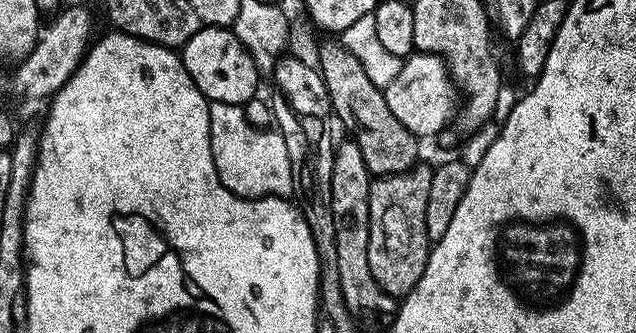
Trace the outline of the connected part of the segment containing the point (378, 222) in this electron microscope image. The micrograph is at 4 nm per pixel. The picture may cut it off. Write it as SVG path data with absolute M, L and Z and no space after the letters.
M416 165L405 171L392 175L380 175L372 178L369 189L369 265L373 269L373 277L384 291L402 297L409 294L417 285L421 273L425 273L429 242L427 243L427 219L429 223L429 185L432 168Z

